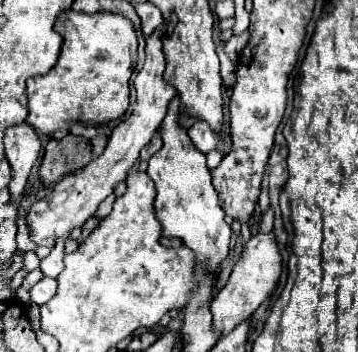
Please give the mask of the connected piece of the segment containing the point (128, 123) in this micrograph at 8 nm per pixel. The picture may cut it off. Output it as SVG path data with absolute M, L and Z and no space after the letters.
M170 18L158 30L154 30L154 34L150 34L150 38L146 38L146 62L134 80L136 108L126 120L122 120L112 130L104 152L100 156L96 156L92 162L88 162L88 166L82 166L74 174L68 174L68 178L62 178L46 198L32 204L32 216L28 216L26 220L30 226L30 238L38 246L54 246L54 242L58 238L68 236L76 226L82 226L96 212L98 204L114 192L116 184L124 182L130 168L138 162L140 150L156 134L160 122L164 120L164 116L168 112L170 100L176 96L174 86L168 86L162 80L162 74L166 68L162 40L166 34L170 34Z

